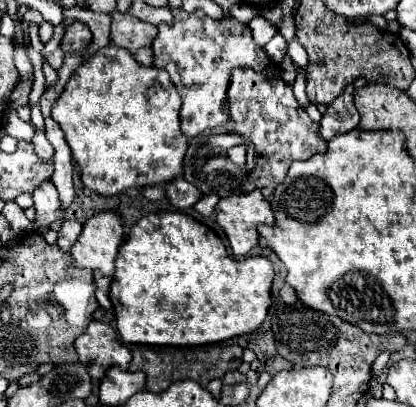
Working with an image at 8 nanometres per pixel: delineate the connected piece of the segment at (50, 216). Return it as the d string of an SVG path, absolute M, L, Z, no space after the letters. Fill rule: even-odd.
M43 181L35 191L33 191L33 201L37 209L37 217L33 221L33 231L37 233L47 233L49 225L53 221L65 219L63 211L59 209L59 193L53 181Z

